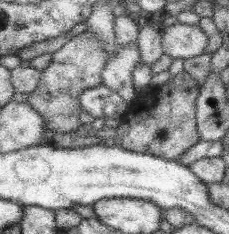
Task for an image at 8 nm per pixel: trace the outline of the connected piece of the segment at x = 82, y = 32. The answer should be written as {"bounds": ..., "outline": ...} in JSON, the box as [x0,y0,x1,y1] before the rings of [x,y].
{"bounds":[28,28,106,133],"outline":[[[84,28],[74,32],[74,36],[61,49],[52,54],[49,65],[41,71],[39,86],[29,94],[28,105],[42,115],[45,129],[56,133],[76,131],[82,126],[79,115],[79,95],[85,89],[92,89],[103,83],[101,74],[106,64],[106,51],[102,49],[102,41],[94,37]]]}

